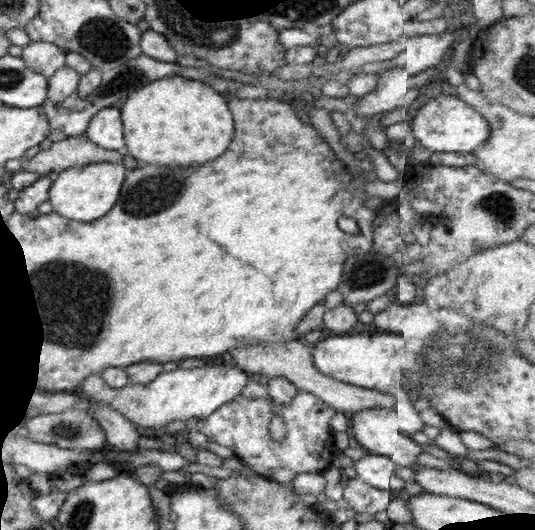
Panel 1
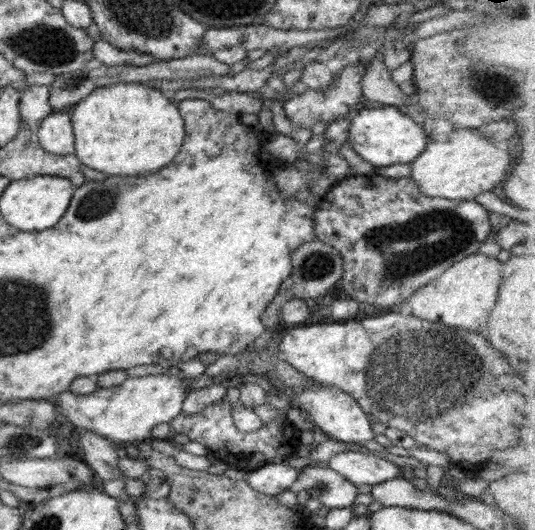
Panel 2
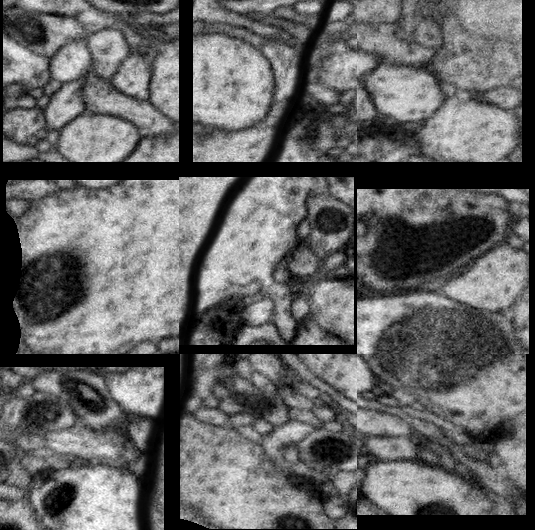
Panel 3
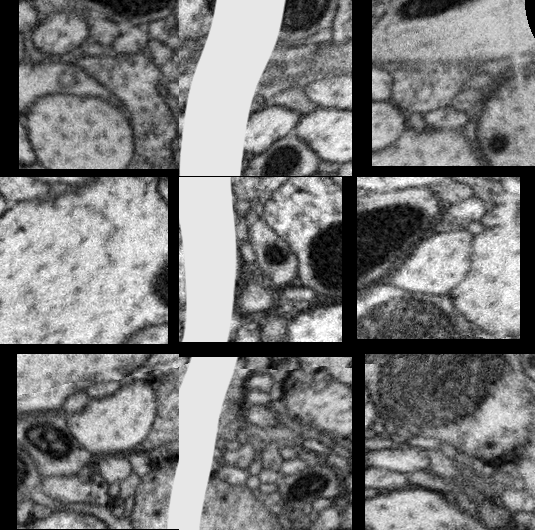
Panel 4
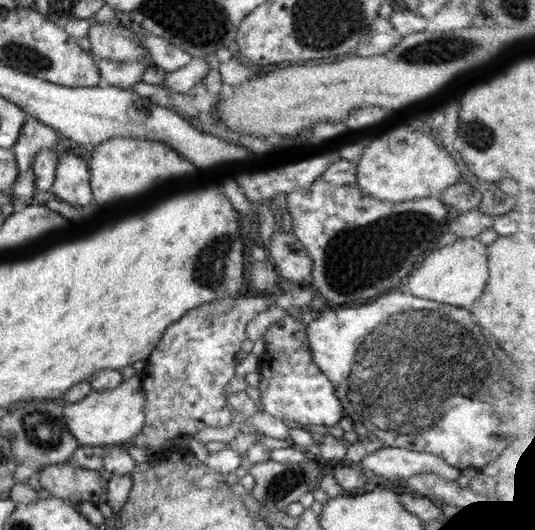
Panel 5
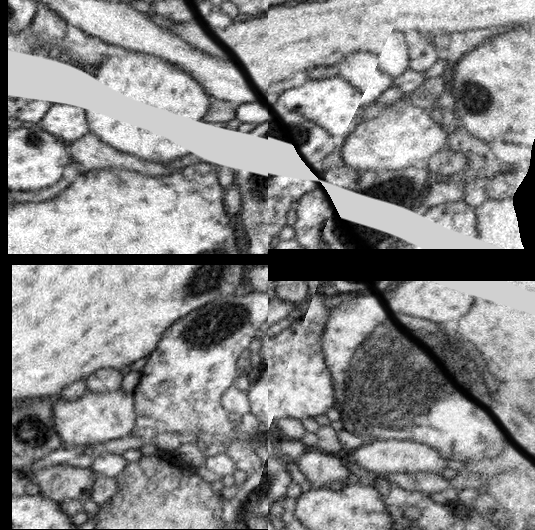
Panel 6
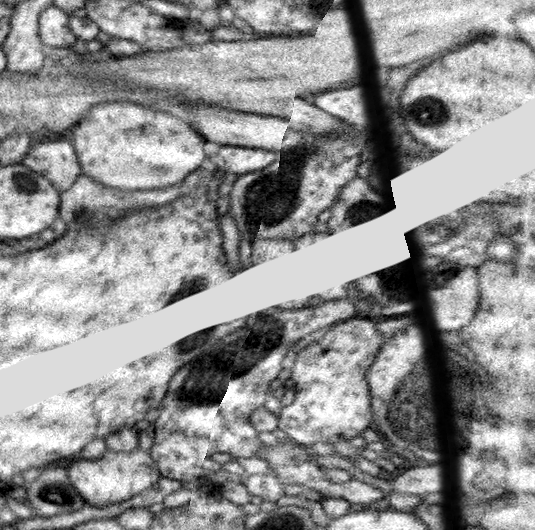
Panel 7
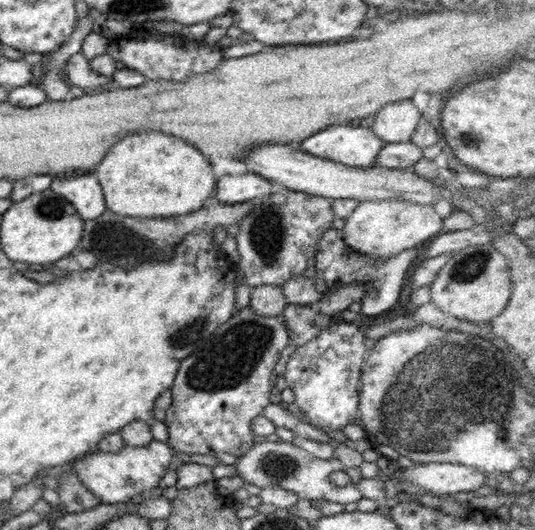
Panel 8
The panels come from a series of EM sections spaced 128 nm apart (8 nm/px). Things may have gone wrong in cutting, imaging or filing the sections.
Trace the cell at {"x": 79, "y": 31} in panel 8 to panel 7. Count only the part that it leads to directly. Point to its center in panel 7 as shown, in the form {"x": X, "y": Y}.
{"x": 25, "y": 52}

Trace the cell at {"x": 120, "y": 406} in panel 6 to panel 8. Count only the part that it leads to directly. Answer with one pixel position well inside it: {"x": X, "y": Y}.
{"x": 116, "y": 478}

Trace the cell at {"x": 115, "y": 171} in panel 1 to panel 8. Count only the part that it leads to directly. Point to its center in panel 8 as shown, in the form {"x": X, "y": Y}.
{"x": 42, "y": 229}

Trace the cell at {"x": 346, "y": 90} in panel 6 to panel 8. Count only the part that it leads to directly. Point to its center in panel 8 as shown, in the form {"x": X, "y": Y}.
{"x": 356, "y": 146}

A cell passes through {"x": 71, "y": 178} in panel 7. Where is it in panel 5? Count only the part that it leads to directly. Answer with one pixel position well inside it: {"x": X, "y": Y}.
{"x": 71, "y": 183}

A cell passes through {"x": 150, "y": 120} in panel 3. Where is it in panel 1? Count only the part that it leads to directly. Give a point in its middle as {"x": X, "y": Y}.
{"x": 78, "y": 152}

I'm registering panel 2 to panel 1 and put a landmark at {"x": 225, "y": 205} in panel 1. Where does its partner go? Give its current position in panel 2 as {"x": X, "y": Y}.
{"x": 180, "y": 203}

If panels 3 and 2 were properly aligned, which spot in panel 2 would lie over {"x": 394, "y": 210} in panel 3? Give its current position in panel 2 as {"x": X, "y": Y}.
{"x": 369, "y": 231}

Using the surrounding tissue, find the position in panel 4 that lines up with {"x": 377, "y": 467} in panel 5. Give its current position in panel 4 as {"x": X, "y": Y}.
{"x": 398, "y": 466}

